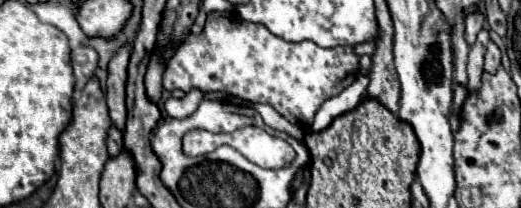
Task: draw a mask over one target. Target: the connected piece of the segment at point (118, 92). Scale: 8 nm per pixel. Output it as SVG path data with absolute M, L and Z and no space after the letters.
M121 47L119 53L109 63L109 77L107 77L107 105L119 131L125 131L125 85L127 85L127 63L129 63L129 47Z

